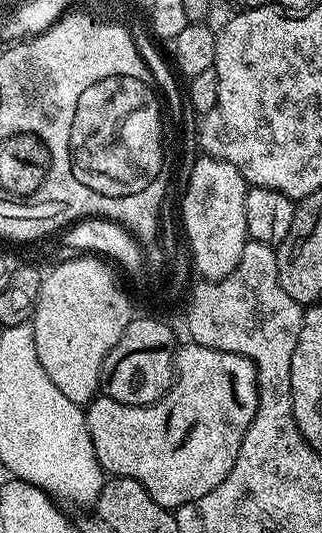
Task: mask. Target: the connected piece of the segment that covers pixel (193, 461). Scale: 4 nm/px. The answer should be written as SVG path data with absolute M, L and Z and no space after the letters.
M187 342L184 348L182 345L175 353L175 382L171 385L171 391L165 393L156 404L122 404L113 398L99 394L90 404L86 405L85 411L89 438L93 442L95 457L104 473L111 476L128 476L141 482L141 486L145 486L145 490L153 498L153 502L174 510L180 508L182 504L193 502L197 498L205 498L205 494L209 494L214 488L221 486L221 482L225 482L229 470L233 470L233 462L237 462L237 450L241 450L245 430L249 430L249 422L253 422L253 414L257 414L258 401L259 383L257 382L255 367L253 362L249 362L249 358L245 358L241 354L229 354L221 350L206 348L194 342Z

